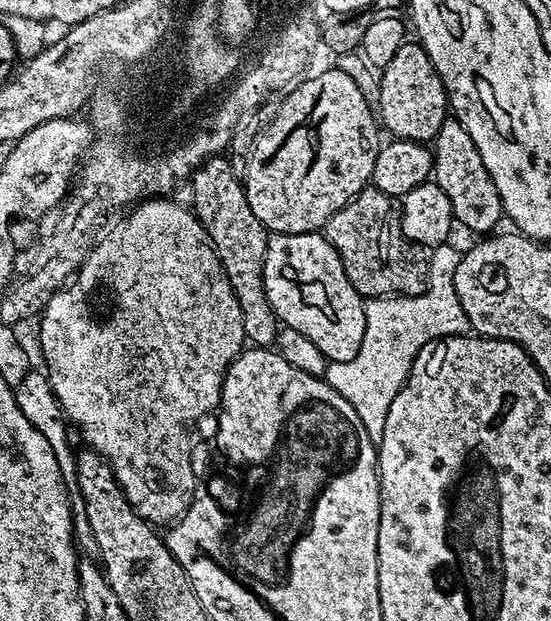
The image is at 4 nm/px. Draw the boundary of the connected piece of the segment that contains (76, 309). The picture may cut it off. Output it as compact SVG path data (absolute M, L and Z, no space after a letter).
M145 199L139 202L127 216L117 220L101 236L96 246L88 252L88 257L75 277L52 296L50 303L46 303L44 312L38 318L40 349L44 352L45 363L48 364L46 372L50 379L50 387L54 387L54 395L62 407L65 418L75 428L76 425L80 428L85 441L83 444L108 462L126 499L132 504L137 515L156 527L164 524L167 526L183 518L189 507L194 504L195 497L192 496L196 493L196 469L192 466L192 428L195 427L199 417L206 416L211 409L213 412L219 406L226 371L246 345L238 299L226 279L220 260L216 258L215 249L204 235L204 228L200 226L195 212L185 209L175 205L172 199Z

